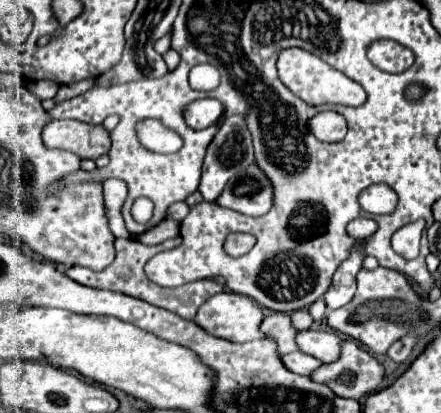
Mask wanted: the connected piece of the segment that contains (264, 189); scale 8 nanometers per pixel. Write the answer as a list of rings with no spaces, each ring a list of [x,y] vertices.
[[[252,165],[248,173],[240,173],[226,183],[224,191],[216,199],[216,205],[258,217],[268,213],[272,207],[272,187],[264,173]]]

